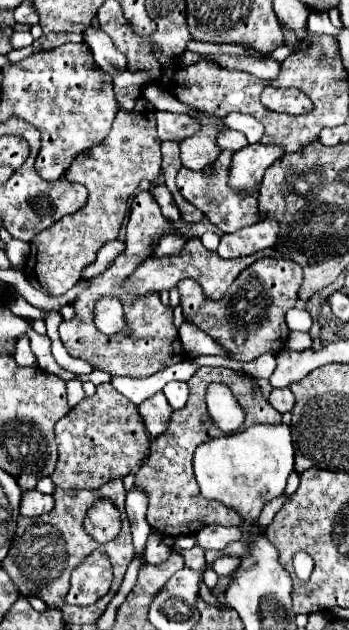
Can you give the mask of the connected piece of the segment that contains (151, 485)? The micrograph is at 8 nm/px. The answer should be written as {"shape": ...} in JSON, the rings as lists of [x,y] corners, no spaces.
{"shape":[[[204,366],[204,368],[196,370],[196,374],[188,380],[188,386],[190,386],[188,404],[172,414],[168,430],[162,436],[152,438],[150,458],[134,476],[134,486],[144,488],[144,492],[148,492],[148,512],[146,512],[148,524],[154,526],[162,536],[168,536],[168,538],[196,536],[196,532],[200,532],[200,528],[210,526],[210,524],[220,524],[220,526],[240,526],[242,524],[240,516],[236,516],[236,512],[232,512],[232,508],[228,508],[220,502],[208,500],[200,494],[200,488],[198,488],[198,482],[194,478],[194,470],[192,470],[194,448],[224,434],[220,428],[216,428],[212,424],[208,408],[206,408],[206,400],[204,400],[206,388],[212,382],[226,384],[228,388],[244,388],[246,426],[280,424],[282,422],[280,412],[276,412],[264,400],[260,388],[248,376],[238,376],[234,370],[228,370],[228,368]]]}

